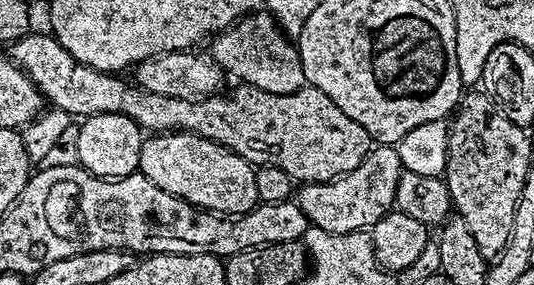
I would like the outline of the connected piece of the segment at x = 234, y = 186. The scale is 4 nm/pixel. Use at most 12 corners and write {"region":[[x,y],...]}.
{"region":[[207,137],[142,138],[139,173],[218,215],[259,202],[253,164]]}

